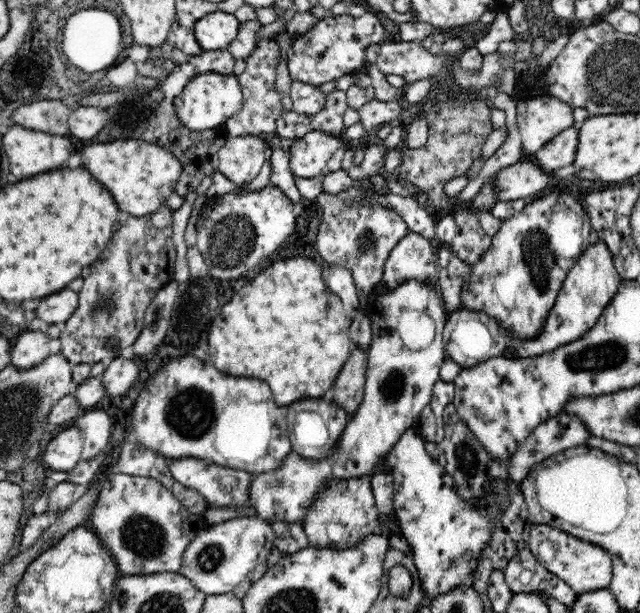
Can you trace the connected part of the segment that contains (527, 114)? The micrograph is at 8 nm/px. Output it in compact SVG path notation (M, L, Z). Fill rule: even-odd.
M537 95L517 102L516 121L522 136L522 148L529 154L535 154L544 144L555 138L562 130L574 126L573 107L545 95Z

